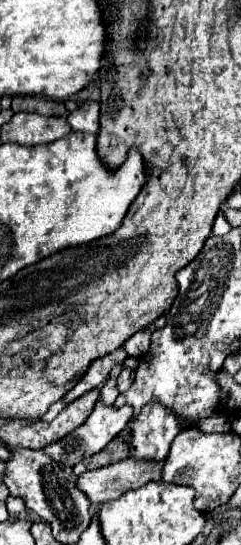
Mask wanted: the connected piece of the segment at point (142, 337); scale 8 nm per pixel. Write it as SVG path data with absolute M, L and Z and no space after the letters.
M136 332L132 338L128 338L124 342L124 350L128 352L128 356L142 356L144 352L148 352L150 348L150 332Z

